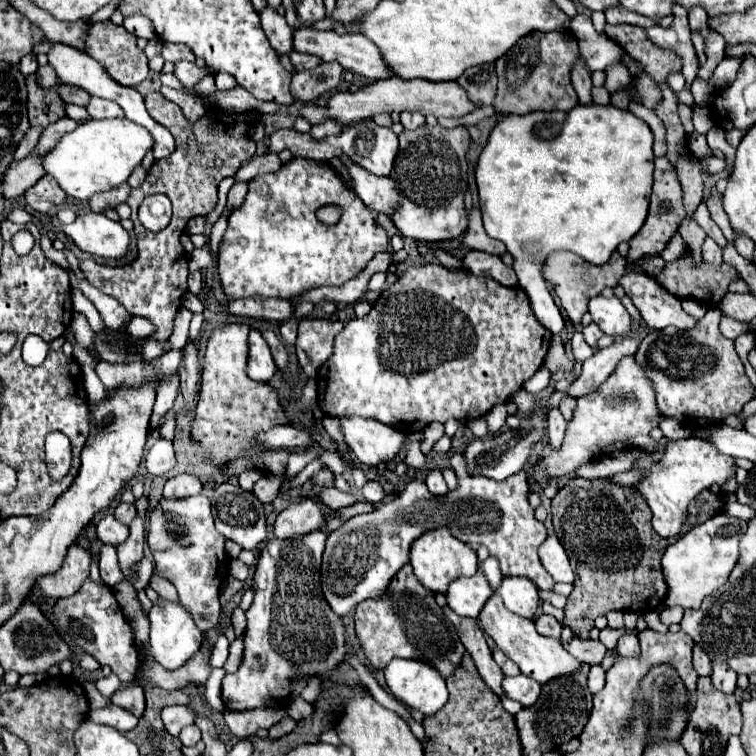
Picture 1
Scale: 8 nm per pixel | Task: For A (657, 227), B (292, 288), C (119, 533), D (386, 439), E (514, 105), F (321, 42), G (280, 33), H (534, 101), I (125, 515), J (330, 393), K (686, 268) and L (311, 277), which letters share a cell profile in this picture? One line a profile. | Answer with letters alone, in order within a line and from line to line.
A
B L
C
D
E H
F
G
I
J
K

